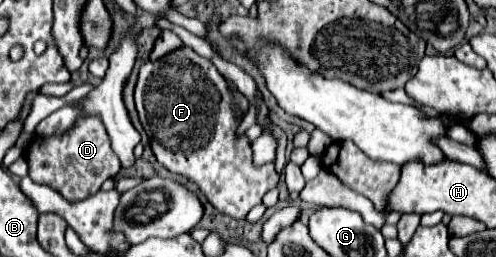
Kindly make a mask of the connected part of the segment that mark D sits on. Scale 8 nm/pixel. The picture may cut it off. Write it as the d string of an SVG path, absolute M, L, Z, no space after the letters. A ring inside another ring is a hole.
M79 117L79 121L61 135L35 135L25 149L29 163L29 177L35 183L49 185L67 201L81 201L91 193L97 193L105 179L115 177L121 169L119 157L111 149L109 135L99 117Z

